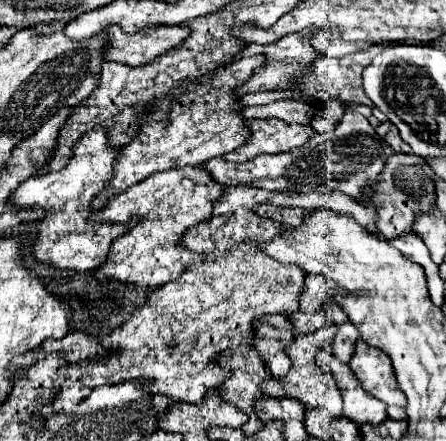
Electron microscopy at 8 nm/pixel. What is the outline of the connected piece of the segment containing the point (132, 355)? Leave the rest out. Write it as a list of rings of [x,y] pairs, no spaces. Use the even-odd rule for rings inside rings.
[[[202,165],[160,171],[144,181],[144,233],[148,233],[148,229],[164,229],[164,237],[176,237],[176,241],[184,241],[184,249],[188,249],[188,253],[198,261],[204,261],[204,265],[196,265],[200,273],[184,273],[184,267],[180,267],[180,277],[174,277],[174,281],[164,281],[164,285],[156,285],[156,291],[148,303],[136,311],[132,319],[102,339],[102,345],[108,349],[118,347],[118,359],[108,361],[102,357],[94,363],[70,365],[66,369],[66,381],[60,388],[60,395],[50,405],[54,413],[73,410],[98,385],[116,385],[122,381],[154,381],[154,385],[148,387],[152,393],[168,395],[174,401],[200,403],[210,389],[216,389],[216,385],[224,381],[224,369],[216,365],[216,357],[226,349],[238,347],[242,343],[252,345],[254,321],[258,317],[270,313],[296,313],[300,309],[300,295],[304,291],[306,275],[296,265],[280,265],[260,247],[262,243],[272,241],[272,237],[284,233],[288,225],[270,217],[260,217],[250,209],[240,209],[230,217],[210,219],[214,203],[224,195],[224,189],[226,185],[216,185],[216,181],[204,173]],[[148,209],[176,209],[172,217],[184,217],[184,221],[188,221],[188,229],[176,229],[176,225],[148,225]]]

